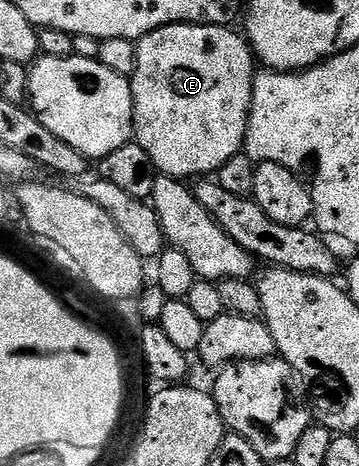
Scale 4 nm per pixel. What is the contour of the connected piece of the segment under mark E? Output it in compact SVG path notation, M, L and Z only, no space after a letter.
M163 25L140 38L132 83L134 141L150 155L163 176L200 179L215 174L226 159L243 150L252 106L252 46L227 25Z

